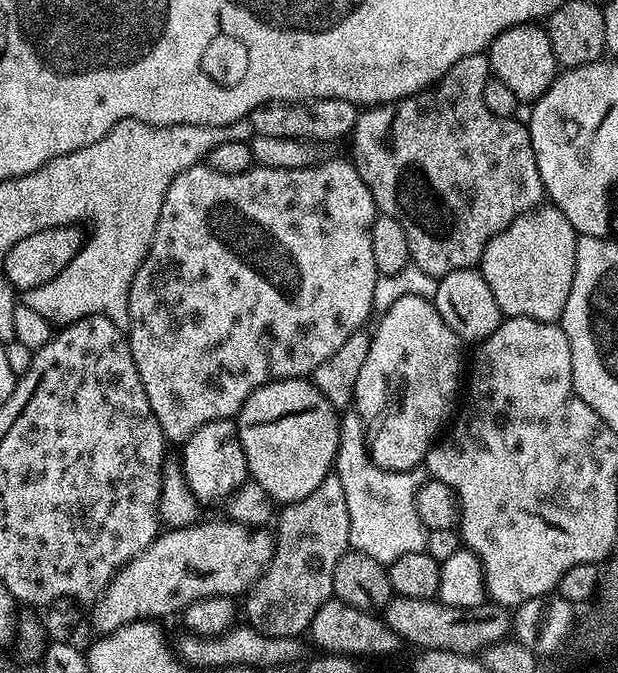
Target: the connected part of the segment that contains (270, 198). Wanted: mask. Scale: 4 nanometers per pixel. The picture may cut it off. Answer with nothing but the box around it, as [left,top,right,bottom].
[126,158,378,442]

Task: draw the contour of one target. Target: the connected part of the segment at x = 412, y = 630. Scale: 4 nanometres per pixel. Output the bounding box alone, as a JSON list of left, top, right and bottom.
[382,595,512,656]

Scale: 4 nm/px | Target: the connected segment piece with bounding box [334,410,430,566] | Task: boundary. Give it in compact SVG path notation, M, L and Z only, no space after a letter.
M348 410L340 417L338 454L334 475L342 482L346 494L346 510L350 510L350 534L348 547L351 551L370 554L374 562L393 564L402 554L423 552L429 529L418 518L416 495L430 478L427 467L417 466L405 472L386 470L378 466L368 453L368 434L362 418L355 410Z

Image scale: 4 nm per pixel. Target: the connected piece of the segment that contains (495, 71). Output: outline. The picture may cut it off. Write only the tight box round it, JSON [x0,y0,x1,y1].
[487,23,558,102]

